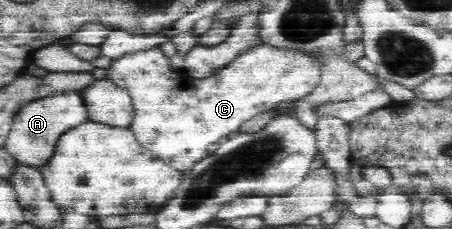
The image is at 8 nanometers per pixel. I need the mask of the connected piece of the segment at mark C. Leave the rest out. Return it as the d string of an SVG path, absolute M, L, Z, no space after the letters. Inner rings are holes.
M343 38L337 48L327 52L263 45L209 78L192 80L193 84L187 88L182 85L186 77L172 69L170 58L160 49L153 49L113 60L107 74L132 96L136 117L130 129L137 140L177 171L187 172L194 163L209 155L211 144L231 136L246 120L267 112L279 100L303 98L314 91L322 82L324 68L331 57L356 64L365 56L362 38Z

